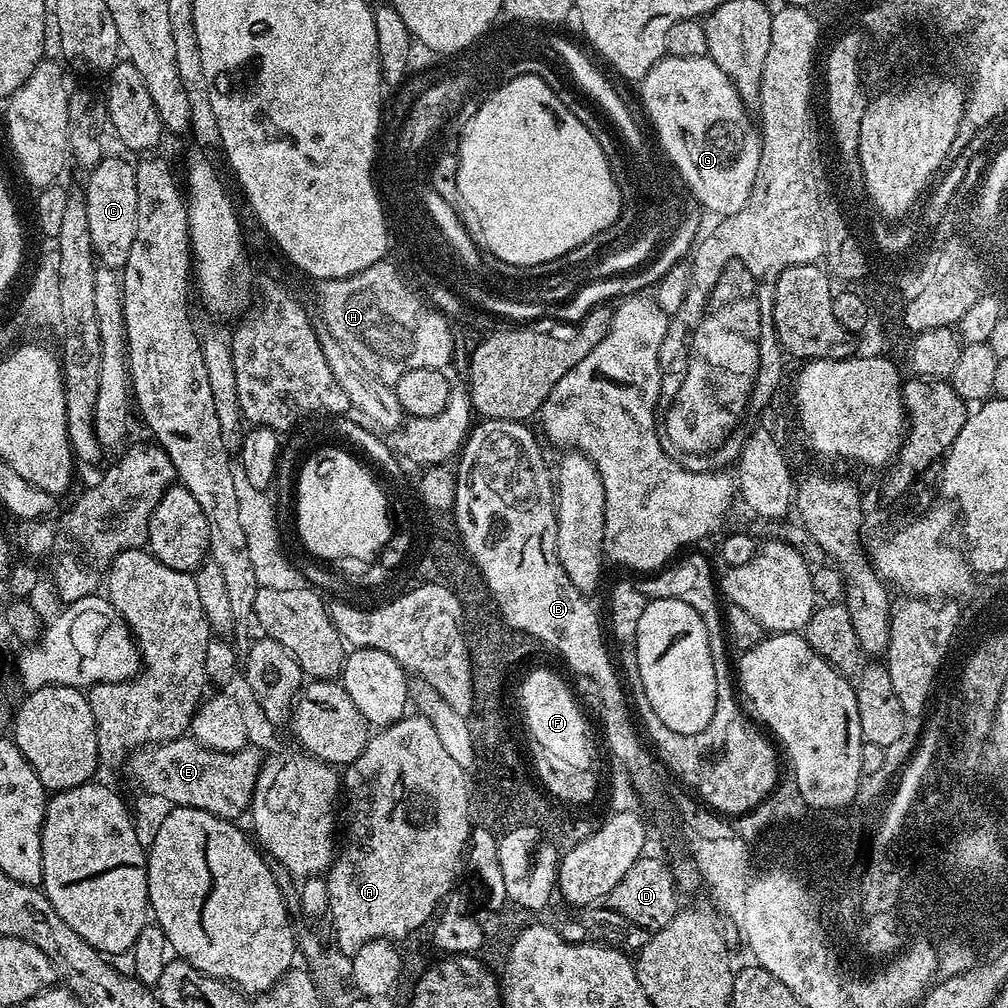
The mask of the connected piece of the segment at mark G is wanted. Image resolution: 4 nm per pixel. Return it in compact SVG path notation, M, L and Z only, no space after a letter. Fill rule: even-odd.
M665 55L663 60L650 69L639 81L640 100L648 111L648 120L656 127L656 136L664 147L663 155L675 168L681 181L696 195L696 200L708 212L717 212L723 218L730 214L738 214L742 206L746 206L746 198L750 198L750 190L754 186L754 174L758 174L758 158L760 157L760 133L757 121L750 113L738 90L712 61L709 55L702 58L678 58Z

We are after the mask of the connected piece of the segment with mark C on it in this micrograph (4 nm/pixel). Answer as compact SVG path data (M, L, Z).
M105 155L103 160L98 162L98 166L94 166L88 173L88 185L82 188L84 201L86 202L86 218L90 218L90 242L92 243L93 253L98 254L98 260L103 267L113 270L123 269L126 258L130 258L130 246L134 243L134 230L138 230L138 190L134 183L134 174L136 173L136 164L133 161L123 160L120 156Z

